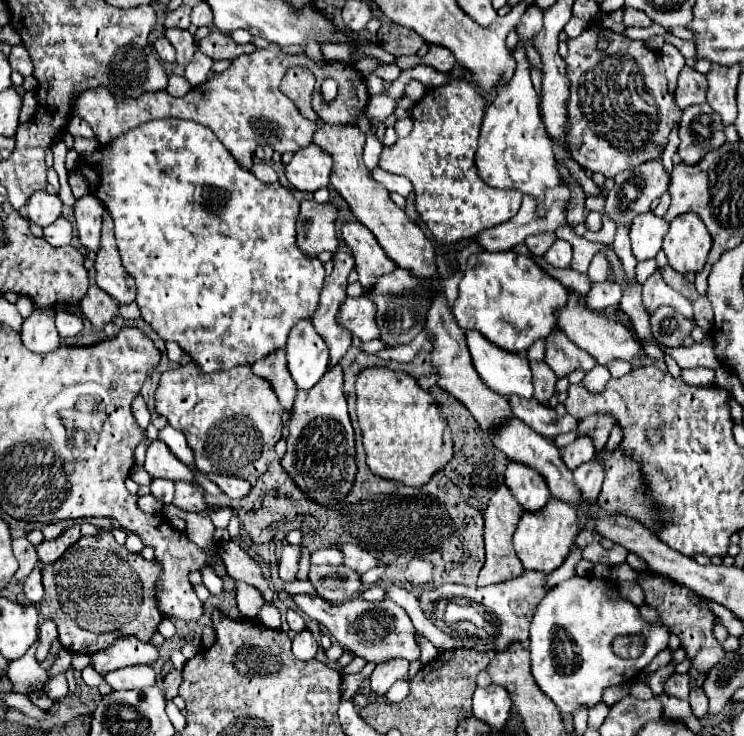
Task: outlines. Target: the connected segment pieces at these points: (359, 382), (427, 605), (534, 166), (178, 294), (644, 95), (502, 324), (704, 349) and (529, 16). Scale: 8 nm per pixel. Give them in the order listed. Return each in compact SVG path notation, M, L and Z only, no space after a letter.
M380 366L366 368L356 378L356 396L358 396L356 414L358 414L358 424L362 428L364 450L368 456L366 462L376 476L396 480L406 486L422 486L452 460L452 440L450 436L444 434L446 422L440 416L434 396L422 390L416 378L412 378L406 372L394 372Z
M574 546L572 548L572 554L566 558L566 562L554 570L552 574L542 574L542 572L524 572L520 578L514 578L514 580L508 580L504 584L496 584L496 586L484 586L484 588L470 588L470 586L460 586L460 584L444 584L440 588L434 588L434 590L426 590L420 598L420 606L424 610L424 614L428 616L428 620L432 620L440 630L456 636L456 638L462 638L464 634L458 632L458 630L452 630L450 626L446 626L444 620L438 620L436 614L434 614L434 608L440 600L452 600L452 598L468 598L468 600L476 600L478 604L486 606L488 610L492 610L492 614L496 616L496 622L498 622L498 650L504 650L510 642L526 642L528 640L528 628L530 628L530 622L532 622L532 616L534 616L534 610L538 606L538 602L546 596L546 592L550 588L554 588L558 582L564 582L568 578L574 576L574 566L580 562L580 548Z
M516 46L514 60L518 64L514 78L508 84L498 86L498 94L484 114L478 138L476 170L478 176L492 188L512 188L532 196L538 206L536 214L544 216L544 192L558 186L556 158L552 152L552 142L546 138L546 130L538 118L538 96L528 74L528 58L522 46Z
M178 118L150 120L148 124L136 126L136 130L128 130L126 134L120 134L110 144L96 148L94 154L82 156L76 168L88 180L90 194L94 194L102 202L102 206L110 212L114 220L122 264L134 276L136 286L138 286L136 304L142 310L142 318L156 330L156 334L164 342L168 340L176 342L186 354L190 354L204 372L230 370L232 366L244 366L244 364L252 366L254 362L262 360L266 354L278 348L284 348L290 328L298 320L310 318L316 312L322 284L324 284L324 266L320 264L320 260L304 256L302 250L296 246L294 222L298 216L298 200L292 196L290 190L282 188L278 182L264 184L252 172L240 168L234 156L222 146L222 142L206 126L192 120L178 120Z
M594 28L584 30L578 38L568 38L560 42L560 56L568 64L570 76L570 100L568 100L568 148L572 158L590 172L600 172L606 178L614 178L618 172L638 168L642 162L660 158L672 128L680 124L682 112L678 110L674 96L668 92L668 82L664 76L662 56L658 52L646 50L642 42L628 40L620 34L608 34L612 44L606 50L596 48L598 32Z
M478 252L468 258L452 314L462 330L476 330L498 348L522 354L532 342L546 338L556 328L554 310L564 306L566 298L566 288L540 270L530 256L516 252Z
M706 336L700 344L692 344L690 348L674 348L668 350L666 354L670 354L680 368L712 368L716 370L720 366L720 362L714 358L714 342L710 336Z
M528 6L518 24L518 38L532 40L540 28L542 28L542 10L538 6Z

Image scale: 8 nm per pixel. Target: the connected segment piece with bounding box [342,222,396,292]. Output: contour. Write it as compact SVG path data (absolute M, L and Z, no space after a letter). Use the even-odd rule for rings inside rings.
M348 222L342 226L342 240L352 250L358 270L358 282L368 292L370 286L384 274L390 274L396 264L384 254L374 234L360 222Z

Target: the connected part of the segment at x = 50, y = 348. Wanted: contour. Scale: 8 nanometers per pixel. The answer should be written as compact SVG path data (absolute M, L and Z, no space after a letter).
M34 310L28 320L22 324L22 342L28 350L36 354L54 352L62 338L54 326L54 310Z

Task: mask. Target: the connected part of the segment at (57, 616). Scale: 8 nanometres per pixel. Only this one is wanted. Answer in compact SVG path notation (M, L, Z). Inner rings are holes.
M112 532L82 536L58 562L42 568L44 598L40 602L40 614L56 622L60 644L72 654L94 654L120 636L136 636L148 642L162 620L156 606L158 568L156 560L148 562L140 554L132 554L124 546L118 546ZM116 558L128 564L128 572L136 574L138 584L132 584L134 576L116 574Z

